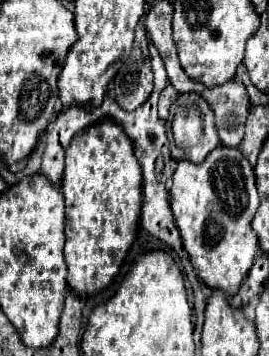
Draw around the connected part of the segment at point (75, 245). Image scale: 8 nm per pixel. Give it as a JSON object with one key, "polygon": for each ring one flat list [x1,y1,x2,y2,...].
{"polygon":[[101,119,99,123,87,127,83,133,79,133,71,145,67,147,65,155,65,173,61,181,61,193,65,197,65,263,67,263,67,283,77,293,97,293,99,289,105,289,113,277,119,273,119,267,135,239,135,229,139,223,141,213,141,167,133,153,133,143,123,131,119,123,113,119]]}

